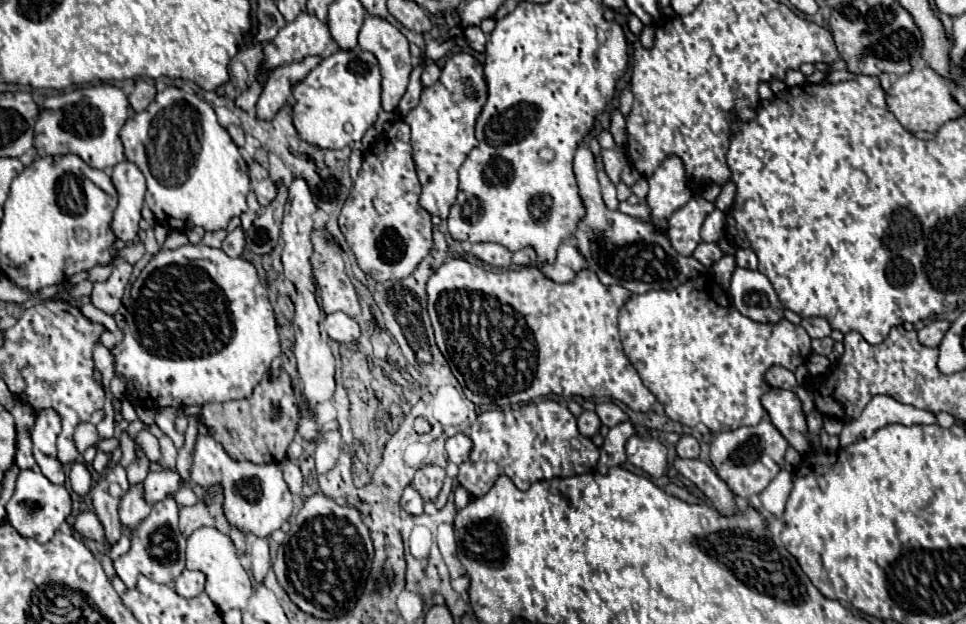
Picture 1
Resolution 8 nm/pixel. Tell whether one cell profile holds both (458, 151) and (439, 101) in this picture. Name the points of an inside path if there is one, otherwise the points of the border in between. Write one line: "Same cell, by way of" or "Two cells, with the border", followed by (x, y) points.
Same cell, by way of (447, 136)

